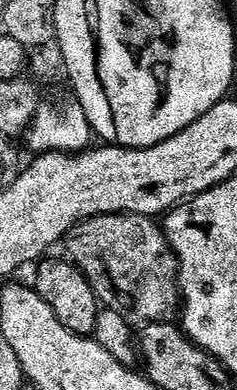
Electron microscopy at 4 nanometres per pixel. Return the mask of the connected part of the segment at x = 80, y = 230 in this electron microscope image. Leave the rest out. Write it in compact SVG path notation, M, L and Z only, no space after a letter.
M131 212L105 214L83 220L73 229L65 241L66 259L85 274L89 286L93 286L100 305L117 310L132 322L163 322L171 311L181 304L179 291L179 259L176 258L167 233L158 219L150 216L134 216Z

